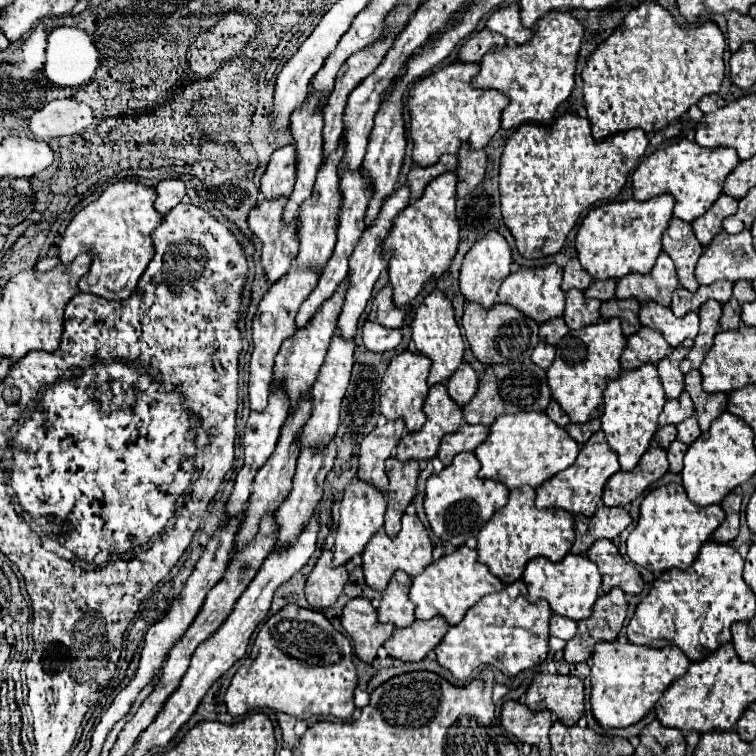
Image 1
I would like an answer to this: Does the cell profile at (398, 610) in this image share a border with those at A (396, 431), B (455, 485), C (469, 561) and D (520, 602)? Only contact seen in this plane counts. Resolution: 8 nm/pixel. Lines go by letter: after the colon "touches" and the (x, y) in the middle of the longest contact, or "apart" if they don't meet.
A: apart
B: apart
C: touches (411, 600)
D: apart

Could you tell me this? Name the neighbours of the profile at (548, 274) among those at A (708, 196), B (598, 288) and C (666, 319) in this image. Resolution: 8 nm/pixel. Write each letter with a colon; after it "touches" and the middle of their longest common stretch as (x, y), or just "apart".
A: apart
B: apart
C: apart

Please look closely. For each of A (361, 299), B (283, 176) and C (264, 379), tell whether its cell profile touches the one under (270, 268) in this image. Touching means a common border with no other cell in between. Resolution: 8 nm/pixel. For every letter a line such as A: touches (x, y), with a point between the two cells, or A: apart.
A: apart
B: touches (272, 199)
C: touches (282, 276)

